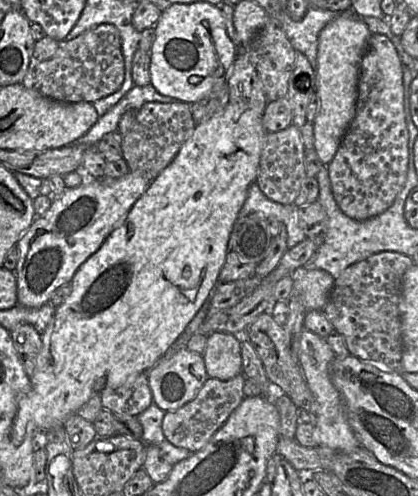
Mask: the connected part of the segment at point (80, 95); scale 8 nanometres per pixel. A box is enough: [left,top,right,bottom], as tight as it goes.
[21,23,125,103]

